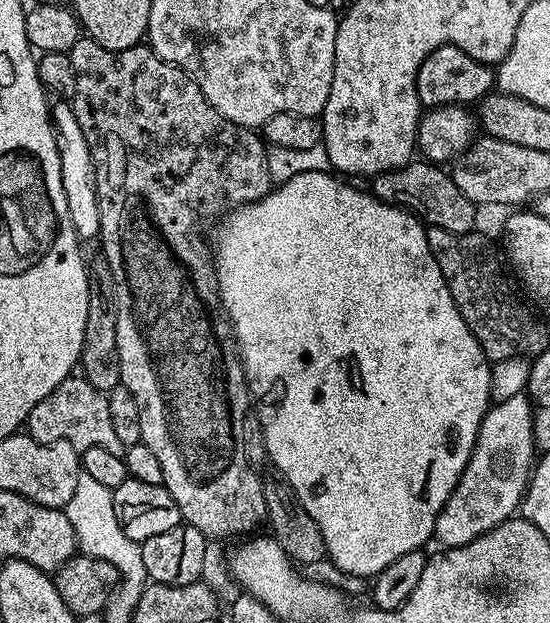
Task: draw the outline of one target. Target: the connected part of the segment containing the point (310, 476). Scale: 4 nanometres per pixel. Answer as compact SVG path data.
M320 170L320 171L319 171L319 172L302 172L302 173L301 173L301 174L300 174L300 175L299 175L299 176L291 176L291 180L287 180L287 181L286 181L286 182L282 182L282 183L280 183L280 184L277 184L277 185L274 185L274 186L273 186L273 187L272 187L272 189L270 189L270 192L269 192L269 194L268 194L268 195L267 195L267 196L263 196L263 197L262 197L262 198L261 198L261 199L260 199L260 200L259 200L259 201L257 201L257 202L249 202L249 203L248 203L248 204L247 204L247 205L246 205L246 206L239 206L239 207L237 207L237 209L235 209L235 210L230 210L230 211L229 211L229 213L228 213L228 214L226 214L226 215L224 215L224 217L222 217L222 218L221 218L221 219L220 219L220 222L221 222L221 227L219 227L219 228L218 228L218 230L217 230L217 243L215 243L215 244L214 244L214 243L212 243L212 246L211 246L211 250L212 250L212 253L213 253L213 254L214 254L214 255L215 255L215 273L216 273L216 275L217 275L217 293L218 293L218 294L220 294L220 295L221 295L221 307L223 307L223 308L224 308L224 309L225 309L225 312L226 312L226 314L228 314L228 315L229 315L229 324L230 324L230 326L232 326L232 328L233 328L233 337L234 337L234 339L235 339L235 341L236 341L236 343L237 343L237 348L238 348L238 351L239 351L239 353L240 353L240 356L241 356L241 361L242 361L242 362L244 362L244 363L245 363L245 375L246 375L246 376L247 376L247 380L248 380L248 381L249 381L249 393L250 393L250 394L252 394L252 395L253 395L253 401L254 401L254 403L255 403L255 409L256 409L256 411L257 411L257 419L258 419L258 420L260 420L260 422L261 422L261 434L262 434L262 435L263 435L263 437L265 437L265 452L266 452L266 455L267 455L267 458L268 458L268 461L269 461L269 462L270 462L270 463L272 463L272 462L274 462L274 464L275 464L275 465L277 465L277 466L274 466L274 467L275 467L275 470L276 470L276 473L279 473L279 474L281 474L281 475L283 475L283 477L285 477L285 479L286 479L286 480L287 480L287 484L291 484L291 488L292 488L292 489L293 489L293 490L294 490L294 491L295 491L295 492L296 492L296 493L297 493L297 504L298 504L298 506L302 506L302 507L303 507L303 508L307 508L307 512L308 512L308 513L309 513L309 515L310 515L310 516L311 516L311 520L315 520L315 524L316 524L316 525L317 525L317 527L318 527L318 528L319 528L319 532L320 532L320 533L321 533L321 535L322 535L322 536L323 536L323 540L324 540L324 541L325 541L325 553L326 553L326 555L327 555L327 558L328 558L328 559L329 559L329 561L330 561L330 562L332 562L332 563L333 563L333 564L334 564L334 565L336 565L336 566L338 566L338 567L339 567L339 569L341 569L341 570L342 570L342 572L351 572L351 576L359 576L359 577L360 577L360 578L364 578L364 579L366 579L366 580L369 580L369 579L372 579L372 578L373 578L373 577L374 577L374 576L375 576L375 575L376 575L376 574L378 574L378 573L379 573L379 572L383 572L383 568L387 568L387 564L392 564L392 563L393 563L393 561L394 561L394 560L399 560L399 556L407 556L407 552L411 552L411 551L412 551L412 550L420 550L420 549L422 549L422 547L424 547L424 546L425 546L425 545L426 545L426 544L425 544L425 543L424 543L424 542L425 542L425 541L427 541L427 540L428 540L428 541L430 541L430 539L432 539L432 538L433 538L433 529L434 529L434 528L435 528L435 520L436 520L436 519L437 519L437 517L438 517L438 516L439 516L439 512L440 512L440 511L441 511L441 510L442 510L442 508L444 508L444 507L445 507L445 505L446 505L446 504L447 504L447 500L448 500L448 499L449 499L449 497L450 497L450 496L451 496L451 494L452 494L452 493L453 493L453 492L455 492L455 488L456 488L456 487L457 487L457 485L458 485L458 484L459 484L459 480L460 480L460 479L461 479L461 477L462 477L462 476L463 476L463 472L464 472L464 471L465 471L465 469L466 469L466 468L467 468L467 464L468 464L468 463L469 463L469 461L470 461L470 460L471 460L471 454L472 454L472 452L473 452L473 449L474 449L474 448L475 448L475 444L476 444L476 443L477 443L477 437L478 437L478 436L479 436L479 430L480 430L480 428L481 428L481 425L482 425L482 424L483 424L483 418L484 418L484 416L485 416L485 413L486 413L486 412L487 412L487 411L489 411L489 408L490 408L490 405L491 405L491 399L490 399L490 396L489 396L489 393L490 393L490 392L491 392L491 372L492 372L492 371L493 371L493 368L492 368L492 365L491 365L491 363L490 363L490 360L489 360L489 357L487 357L487 355L486 355L486 354L485 354L485 353L484 353L484 352L483 352L483 348L482 348L482 347L481 347L481 345L480 345L480 344L479 344L479 340L475 340L475 336L474 336L474 335L473 335L473 333L472 333L472 332L471 332L471 328L467 328L467 324L466 324L466 323L465 323L465 321L464 321L464 320L463 320L463 316L462 316L462 315L461 315L461 313L460 313L460 312L459 312L459 308L458 308L458 307L457 307L457 305L456 305L456 304L455 304L455 300L454 300L454 299L453 299L453 297L452 297L452 296L451 296L451 292L450 292L450 291L449 291L449 289L448 289L448 288L447 288L447 280L443 280L443 272L439 272L439 264L438 264L438 263L437 263L437 261L436 261L436 260L435 260L435 256L434 256L434 255L433 255L433 253L432 253L432 252L431 252L431 248L430 248L430 247L429 247L429 245L428 245L428 244L427 244L427 236L426 236L426 235L425 235L425 231L426 231L426 227L425 227L425 226L424 226L424 225L423 225L423 223L422 223L422 221L421 221L421 219L419 219L419 218L416 218L416 216L414 216L414 214L410 214L410 213L409 213L409 211L408 211L408 210L402 210L402 209L401 209L401 207L399 207L399 206L392 206L392 205L391 205L391 204L387 204L387 203L386 203L386 202L381 202L381 201L379 201L379 199L378 199L378 198L376 198L376 197L375 197L375 196L374 196L374 195L373 195L373 193L371 193L371 192L370 192L370 191L369 191L369 190L368 190L368 189L365 189L365 190L356 190L356 188L355 188L355 187L353 187L353 186L348 186L348 184L347 184L347 183L345 183L345 182L348 182L348 181L345 181L345 180L342 180L342 179L341 179L341 178L340 178L340 177L338 177L338 175L337 175L337 174L336 174L336 173L333 173L333 172L326 172L326 171L323 171L323 170Z

